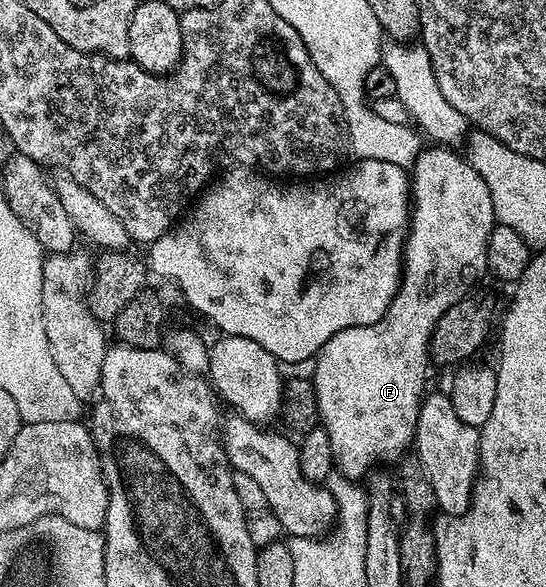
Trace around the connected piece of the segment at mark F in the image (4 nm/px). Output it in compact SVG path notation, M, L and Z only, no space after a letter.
M440 145L426 146L411 168L410 233L403 256L401 285L379 321L366 327L343 329L317 352L312 377L317 394L320 426L328 433L336 470L361 481L378 465L400 460L410 450L417 433L421 400L427 394L425 374L431 368L429 342L439 317L447 313L489 271L487 245L497 223L491 193L464 154Z

